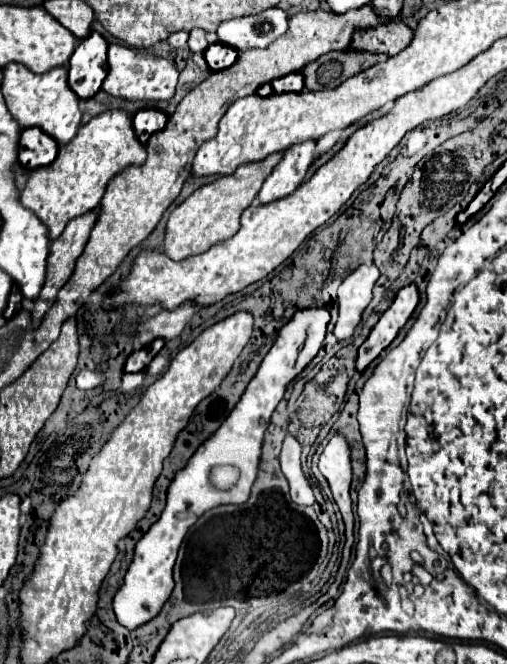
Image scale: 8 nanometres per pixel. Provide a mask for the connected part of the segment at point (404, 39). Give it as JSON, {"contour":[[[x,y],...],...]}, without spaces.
{"contour":[[[401,21],[383,23],[373,29],[355,29],[349,49],[397,55],[403,47],[409,45],[409,39],[413,39],[411,35],[413,31]]]}

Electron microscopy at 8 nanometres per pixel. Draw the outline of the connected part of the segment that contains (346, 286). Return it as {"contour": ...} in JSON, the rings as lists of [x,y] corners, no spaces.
{"contour":[[[375,265],[357,267],[341,285],[339,285],[339,319],[335,323],[333,335],[341,341],[353,335],[361,313],[371,303],[373,285],[379,279],[379,269]]]}

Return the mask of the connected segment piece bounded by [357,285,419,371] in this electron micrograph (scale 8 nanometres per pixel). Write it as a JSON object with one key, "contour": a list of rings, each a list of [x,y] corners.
{"contour":[[[407,285],[397,293],[393,305],[383,313],[379,323],[373,327],[371,335],[359,347],[357,355],[359,371],[363,371],[373,359],[377,359],[379,353],[397,337],[399,329],[407,323],[407,319],[415,311],[417,303],[419,303],[419,289],[415,285]]]}

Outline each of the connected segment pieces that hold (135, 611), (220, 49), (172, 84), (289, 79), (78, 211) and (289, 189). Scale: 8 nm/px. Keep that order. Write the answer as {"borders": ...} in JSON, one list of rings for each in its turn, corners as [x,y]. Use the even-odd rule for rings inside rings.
{"borders":[[[[301,309],[297,311],[287,325],[281,327],[273,347],[259,365],[255,377],[249,381],[241,401],[233,407],[223,425],[193,453],[187,465],[173,477],[167,489],[165,509],[155,525],[137,541],[133,561],[125,573],[121,589],[113,597],[113,611],[117,621],[129,631],[145,625],[159,615],[165,601],[173,591],[173,565],[177,551],[189,531],[189,527],[209,509],[227,505],[227,503],[245,503],[253,481],[257,479],[257,467],[261,461],[261,445],[265,429],[271,421],[271,413],[277,403],[283,399],[287,385],[313,361],[317,351],[323,345],[325,329],[329,323],[327,309]],[[217,465],[235,465],[241,469],[239,483],[231,491],[217,491],[209,483],[211,467]]],[[[209,45],[203,53],[207,65],[211,71],[221,71],[221,69],[227,69],[231,67],[235,61],[237,61],[237,51],[235,49],[229,49],[227,45]]],[[[111,43],[107,55],[109,71],[103,81],[103,91],[107,91],[109,95],[129,101],[169,101],[175,95],[179,71],[173,67],[171,61],[153,55],[141,55],[139,51],[119,43]]],[[[301,73],[285,75],[279,81],[273,81],[271,87],[275,93],[301,93],[303,91],[303,77],[301,77]]],[[[119,109],[105,111],[83,125],[73,141],[59,149],[57,159],[51,165],[39,167],[31,173],[21,193],[21,203],[47,225],[49,239],[55,241],[71,219],[99,207],[105,187],[115,175],[131,165],[143,165],[145,155],[145,147],[137,141],[133,131],[131,117]]],[[[305,141],[287,149],[281,163],[265,179],[257,195],[259,203],[269,205],[291,195],[303,183],[307,169],[313,161],[315,161],[315,141]]]]}

